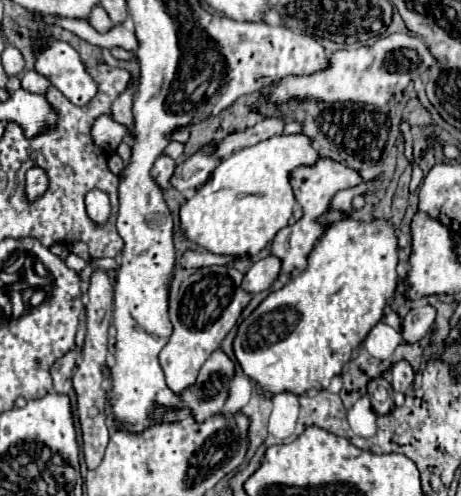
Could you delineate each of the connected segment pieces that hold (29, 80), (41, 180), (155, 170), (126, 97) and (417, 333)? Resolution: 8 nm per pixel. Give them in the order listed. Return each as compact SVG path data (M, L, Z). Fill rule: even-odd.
M35 70L27 72L27 74L23 76L23 80L21 80L21 88L27 90L27 92L35 92L35 94L43 94L49 86L51 86L49 80L43 78L41 74L37 74Z
M29 168L27 170L27 178L25 178L25 196L29 202L35 202L37 198L41 198L47 192L49 186L49 178L45 174L43 168Z
M163 154L163 156L159 156L159 158L155 160L155 164L153 164L153 168L151 168L151 176L157 180L157 184L159 184L161 188L167 188L173 170L175 170L175 160L173 160L171 156L165 156L165 154Z
M133 80L129 82L127 90L123 90L123 94L119 94L119 98L113 102L113 106L111 106L113 120L127 126L127 128L131 128L133 126L131 106L133 106Z
M431 304L411 308L401 322L401 336L405 338L405 342L419 342L425 334L429 334L433 322L435 322L435 308Z

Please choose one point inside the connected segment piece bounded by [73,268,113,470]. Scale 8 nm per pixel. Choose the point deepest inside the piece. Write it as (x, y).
(87, 380)

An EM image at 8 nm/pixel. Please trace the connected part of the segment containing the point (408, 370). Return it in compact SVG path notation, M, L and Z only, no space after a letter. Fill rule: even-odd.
M405 360L397 362L397 364L391 368L391 376L393 376L393 382L391 382L393 390L395 390L395 392L401 392L401 394L405 394L405 392L411 388L413 380L415 380L415 372L413 372L411 364L405 362Z

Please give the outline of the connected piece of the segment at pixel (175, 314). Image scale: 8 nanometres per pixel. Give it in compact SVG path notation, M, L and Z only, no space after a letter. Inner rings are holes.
M233 266L175 270L169 294L173 334L159 354L167 386L173 392L179 394L183 388L191 386L197 380L203 362L219 348L227 332L237 324L237 318L251 300L251 294L241 288L241 280L243 274Z

